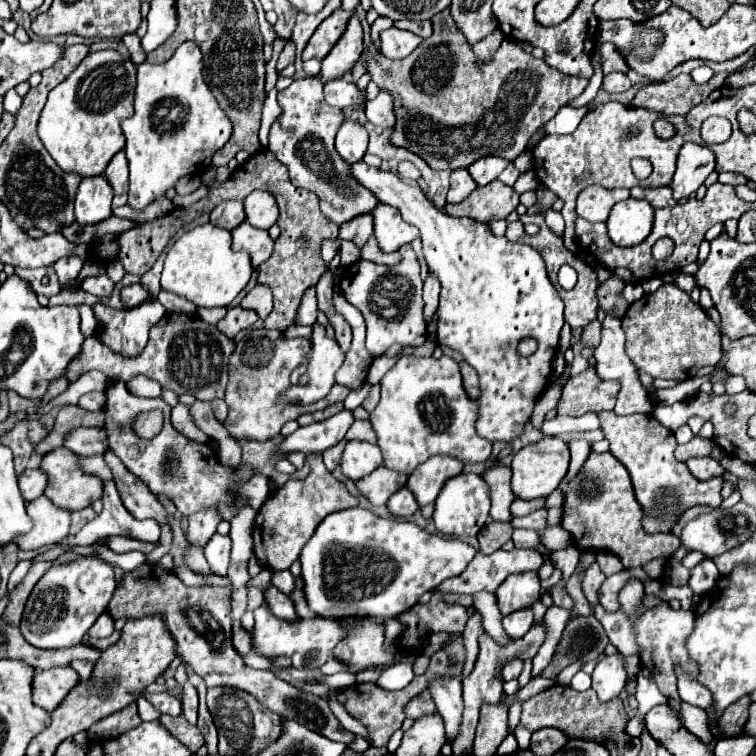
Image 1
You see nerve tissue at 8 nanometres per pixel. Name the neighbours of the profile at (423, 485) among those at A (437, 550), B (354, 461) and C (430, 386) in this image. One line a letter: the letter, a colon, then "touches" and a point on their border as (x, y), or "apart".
A: apart
B: apart
C: touches (434, 455)

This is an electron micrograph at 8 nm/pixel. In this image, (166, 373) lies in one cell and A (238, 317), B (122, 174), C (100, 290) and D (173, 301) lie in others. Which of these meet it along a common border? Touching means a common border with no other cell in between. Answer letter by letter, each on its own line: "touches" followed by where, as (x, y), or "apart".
A: touches (222, 332)
B: apart
C: apart
D: touches (181, 313)

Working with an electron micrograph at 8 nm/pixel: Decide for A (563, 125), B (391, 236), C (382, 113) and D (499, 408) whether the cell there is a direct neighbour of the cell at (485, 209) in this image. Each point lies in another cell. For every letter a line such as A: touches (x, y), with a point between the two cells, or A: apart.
A: apart
B: apart
C: apart
D: touches (466, 217)

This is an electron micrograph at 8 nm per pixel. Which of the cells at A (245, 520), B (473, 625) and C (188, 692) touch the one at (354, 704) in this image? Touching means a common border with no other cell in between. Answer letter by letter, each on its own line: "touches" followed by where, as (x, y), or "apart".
A: apart
B: touches (465, 656)
C: apart

